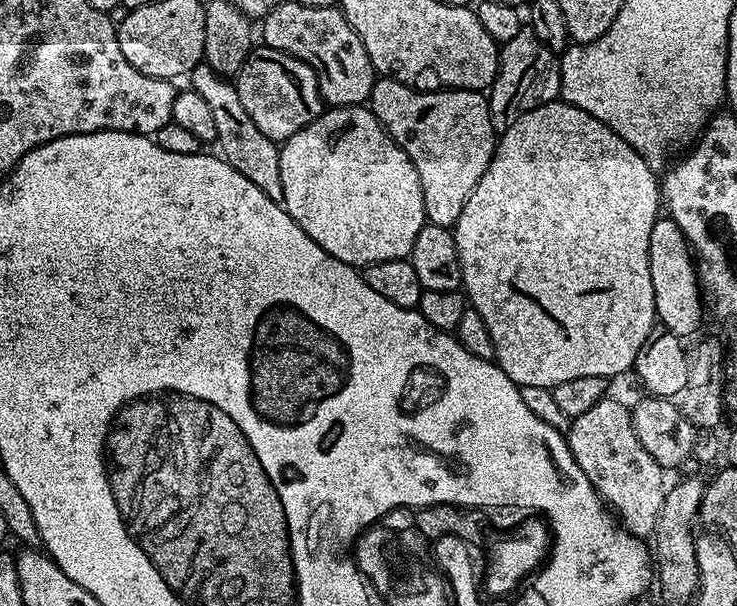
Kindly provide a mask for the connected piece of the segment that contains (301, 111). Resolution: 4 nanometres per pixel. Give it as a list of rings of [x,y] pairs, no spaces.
[[[267,46],[253,47],[246,62],[236,73],[234,83],[238,98],[242,98],[242,106],[246,114],[250,114],[254,126],[258,126],[266,138],[277,142],[298,134],[298,130],[314,122],[314,118],[318,118],[326,108],[314,70],[310,70],[310,66],[298,58]]]

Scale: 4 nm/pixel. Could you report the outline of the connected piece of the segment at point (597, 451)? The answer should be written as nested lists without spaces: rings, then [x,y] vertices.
[[[610,398],[594,402],[584,414],[571,417],[566,443],[574,462],[597,496],[614,513],[619,527],[637,538],[651,537],[665,496],[666,472],[650,454],[646,454],[646,450],[642,450],[642,444],[634,434],[629,409]]]

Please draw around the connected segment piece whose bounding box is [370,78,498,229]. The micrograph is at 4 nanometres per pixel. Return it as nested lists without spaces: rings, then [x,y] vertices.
[[[380,78],[372,85],[370,107],[392,141],[405,152],[410,162],[414,162],[414,170],[418,170],[418,182],[422,182],[422,202],[427,223],[455,229],[458,214],[462,214],[466,198],[470,198],[474,186],[482,178],[496,150],[498,132],[494,127],[485,93],[469,92],[466,88],[422,92],[415,88],[407,88],[405,84],[399,84],[396,80]]]

